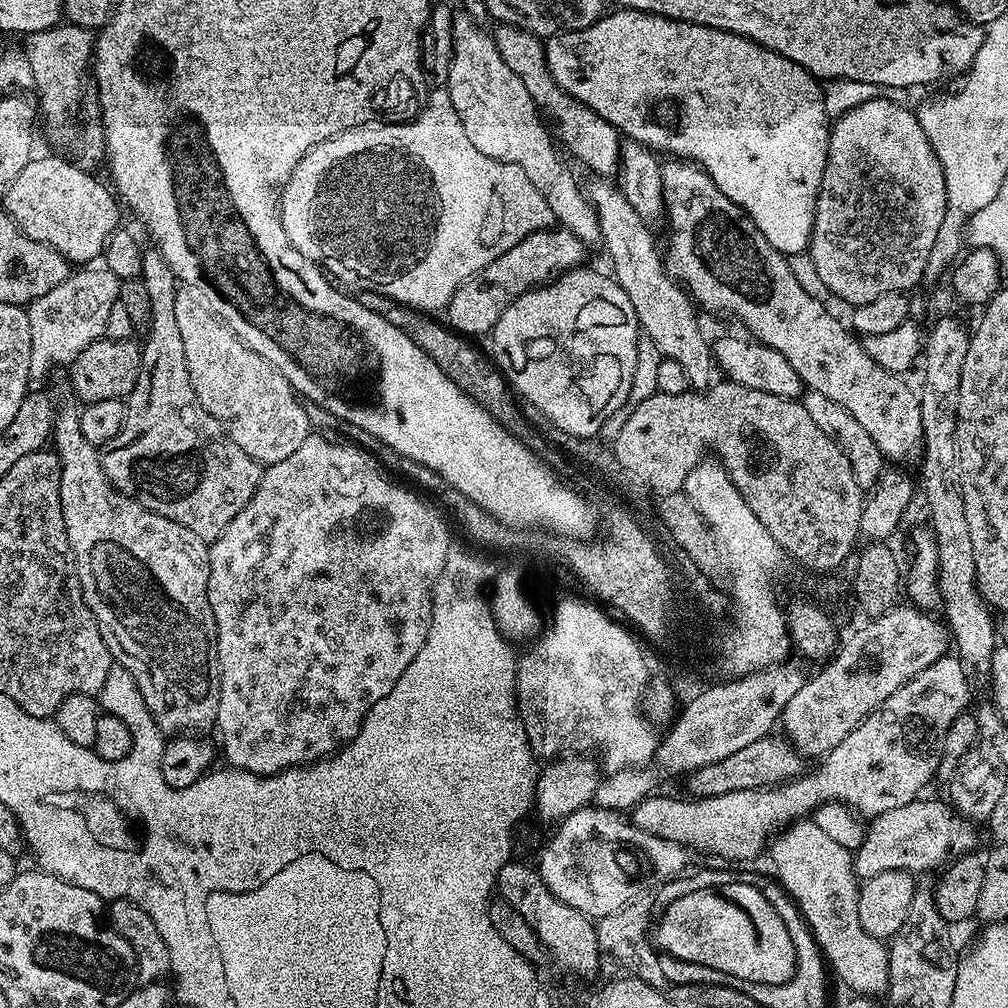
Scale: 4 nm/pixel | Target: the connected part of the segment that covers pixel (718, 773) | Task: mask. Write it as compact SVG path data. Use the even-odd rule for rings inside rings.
M769 734L758 738L758 742L750 742L750 746L730 754L730 758L722 758L722 762L710 762L710 766L702 766L687 773L688 788L692 791L689 793L696 798L714 798L718 794L730 794L734 790L771 788L796 779L805 771L805 757L787 739L777 736Z

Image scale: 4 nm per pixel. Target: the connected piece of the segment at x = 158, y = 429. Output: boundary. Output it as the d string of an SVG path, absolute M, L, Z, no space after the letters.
M148 250L143 255L139 279L146 286L146 294L150 294L150 322L146 329L148 337L142 340L138 382L134 382L134 390L126 397L129 409L140 408L140 437L121 448L109 447L109 452L102 456L104 473L117 492L138 497L142 506L211 542L234 522L238 510L254 498L262 465L224 433L206 406L198 402L198 394L190 386L182 334L174 315L176 275L160 252Z

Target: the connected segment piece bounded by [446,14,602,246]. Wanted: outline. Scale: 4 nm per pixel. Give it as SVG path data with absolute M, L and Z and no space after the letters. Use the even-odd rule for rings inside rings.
M465 14L457 15L452 21L452 61L448 63L446 87L450 94L450 102L462 122L462 130L466 130L466 138L470 138L470 146L474 146L474 150L482 150L486 158L494 158L498 162L506 162L526 170L526 178L530 178L530 182L534 182L534 187L538 189L538 194L546 198L556 224L574 233L585 246L596 243L599 245L602 240L600 223L594 206L588 201L585 189L576 181L575 174L564 165L552 146L553 137L542 123L542 117L536 110L536 103L530 98L530 94L526 94L526 86L522 86L522 78L518 78L514 70L510 70L506 62L502 62L502 54L498 54L495 39L489 33L487 36L483 31L485 29L481 25L475 24Z

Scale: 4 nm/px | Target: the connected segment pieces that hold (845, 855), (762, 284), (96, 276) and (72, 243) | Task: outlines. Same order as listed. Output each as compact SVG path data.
M805 818L784 829L771 841L772 864L776 867L775 879L780 881L785 890L792 896L792 901L800 907L801 914L812 927L812 933L824 953L824 959L830 965L831 971L853 993L876 998L888 991L888 944L874 938L862 926L858 918L858 900L860 898L860 884L854 867L854 856L849 852L812 852L812 848L800 846L798 840L806 838L829 838L816 824L815 819Z
M672 158L667 163L662 168L664 210L668 220L668 252L666 248L663 258L664 267L672 279L683 285L703 311L705 308L716 316L733 316L740 320L745 328L743 331L750 334L751 339L778 350L778 354L782 354L786 362L798 370L807 391L826 394L826 398L831 398L833 402L842 402L842 406L850 410L850 415L869 432L870 438L874 438L885 461L915 461L921 455L924 443L917 389L911 388L903 375L882 370L882 366L878 366L878 362L866 354L863 343L849 331L846 324L844 329L843 322L832 317L827 303L802 290L798 278L794 278L794 270L790 270L788 265L789 257L766 242L762 230L754 226L743 208L730 202L730 198L726 198L726 194L714 186L708 172L690 160Z
M84 266L73 271L50 294L42 294L33 304L27 305L30 322L30 370L32 376L47 377L57 366L71 365L73 360L90 346L90 342L101 339L106 330L106 318L110 306L120 299L121 279L105 266Z
M37 155L14 178L14 182L8 188L8 193L2 198L3 211L18 225L20 230L30 238L58 250L69 262L76 266L84 266L96 255L98 257L105 251L108 240L113 232L121 227L121 205L114 195L113 189L107 183L99 184L97 177L91 172L83 172L71 159L63 160L60 156Z

